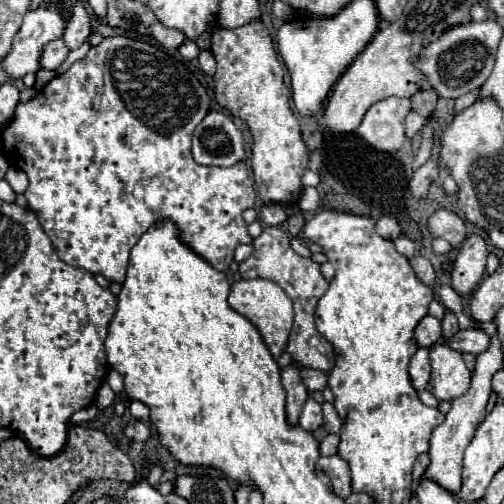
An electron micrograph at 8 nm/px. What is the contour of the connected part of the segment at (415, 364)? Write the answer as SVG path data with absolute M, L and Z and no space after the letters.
M419 347L417 353L411 357L409 363L409 375L411 375L411 383L417 391L425 389L429 383L429 375L431 375L431 365L429 365L429 349L427 347Z

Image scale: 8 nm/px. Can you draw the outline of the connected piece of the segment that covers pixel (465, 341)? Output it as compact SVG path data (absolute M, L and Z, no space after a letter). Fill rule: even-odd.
M469 327L469 329L457 331L451 339L445 339L445 345L459 351L459 353L477 355L477 353L487 349L489 337L485 333L481 333L479 329L475 329L475 327Z

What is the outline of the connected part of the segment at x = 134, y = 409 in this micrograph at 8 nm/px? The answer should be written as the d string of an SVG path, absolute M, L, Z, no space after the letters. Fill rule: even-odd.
M133 401L131 405L129 405L129 411L131 411L131 415L135 417L135 419L139 419L139 421L149 421L149 409L141 403L141 401Z

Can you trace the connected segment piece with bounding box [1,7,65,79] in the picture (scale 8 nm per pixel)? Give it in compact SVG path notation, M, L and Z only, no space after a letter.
M39 7L35 11L27 11L23 17L23 25L19 29L19 33L13 37L13 45L9 55L1 61L5 73L9 79L21 79L27 73L37 73L39 71L39 57L41 57L41 49L45 43L59 39L61 33L65 31L65 19L59 15L57 9L53 7Z

